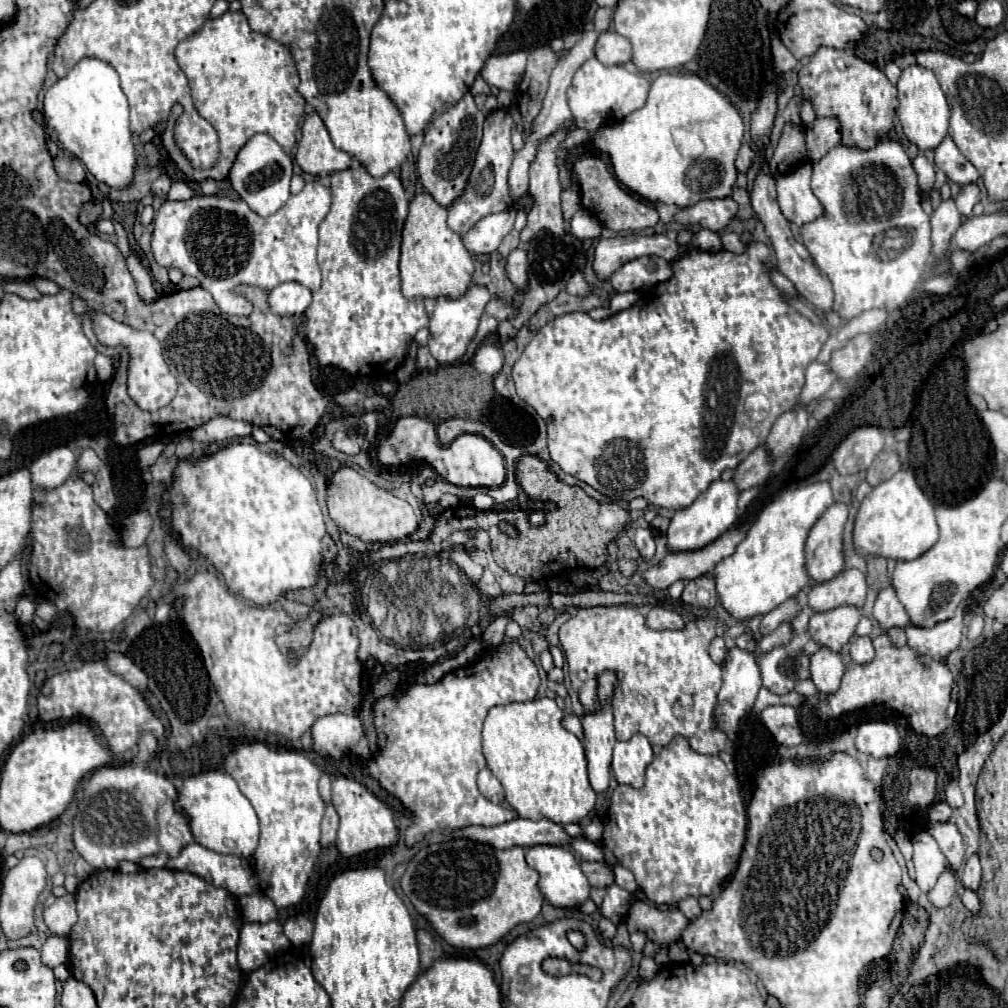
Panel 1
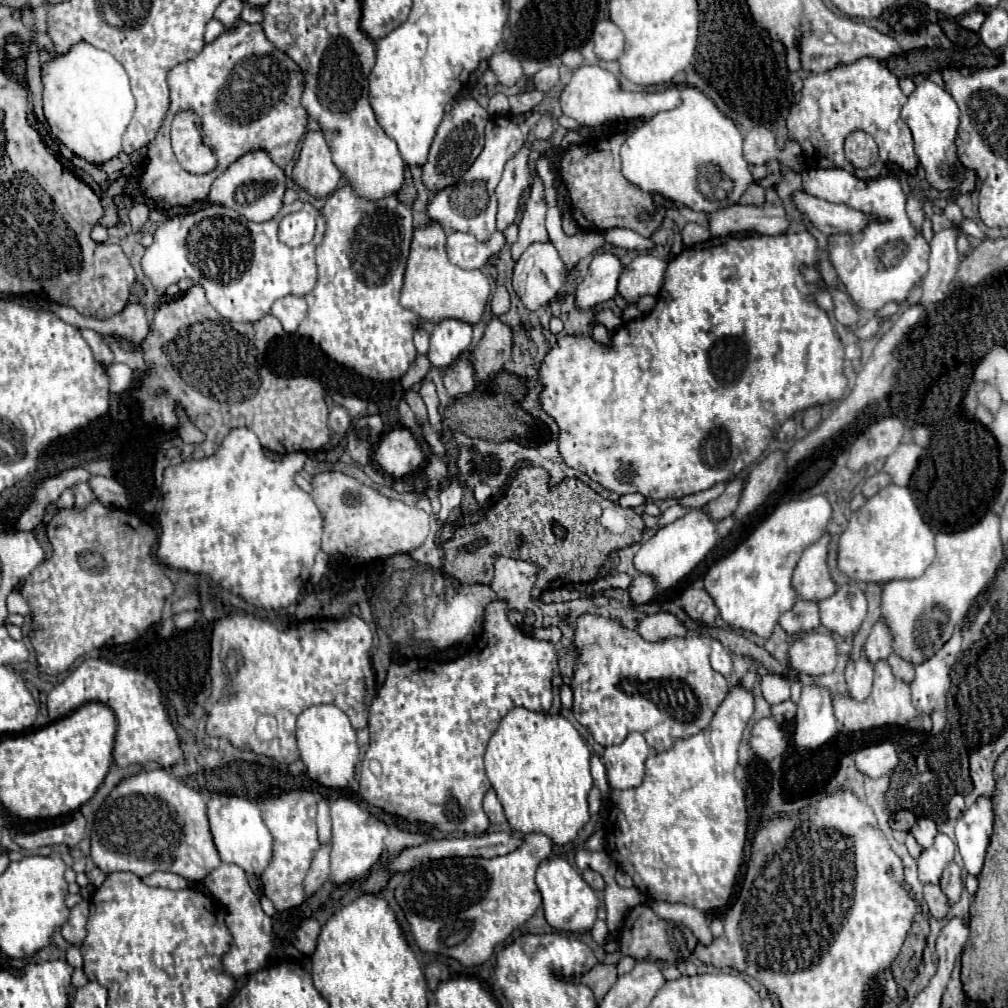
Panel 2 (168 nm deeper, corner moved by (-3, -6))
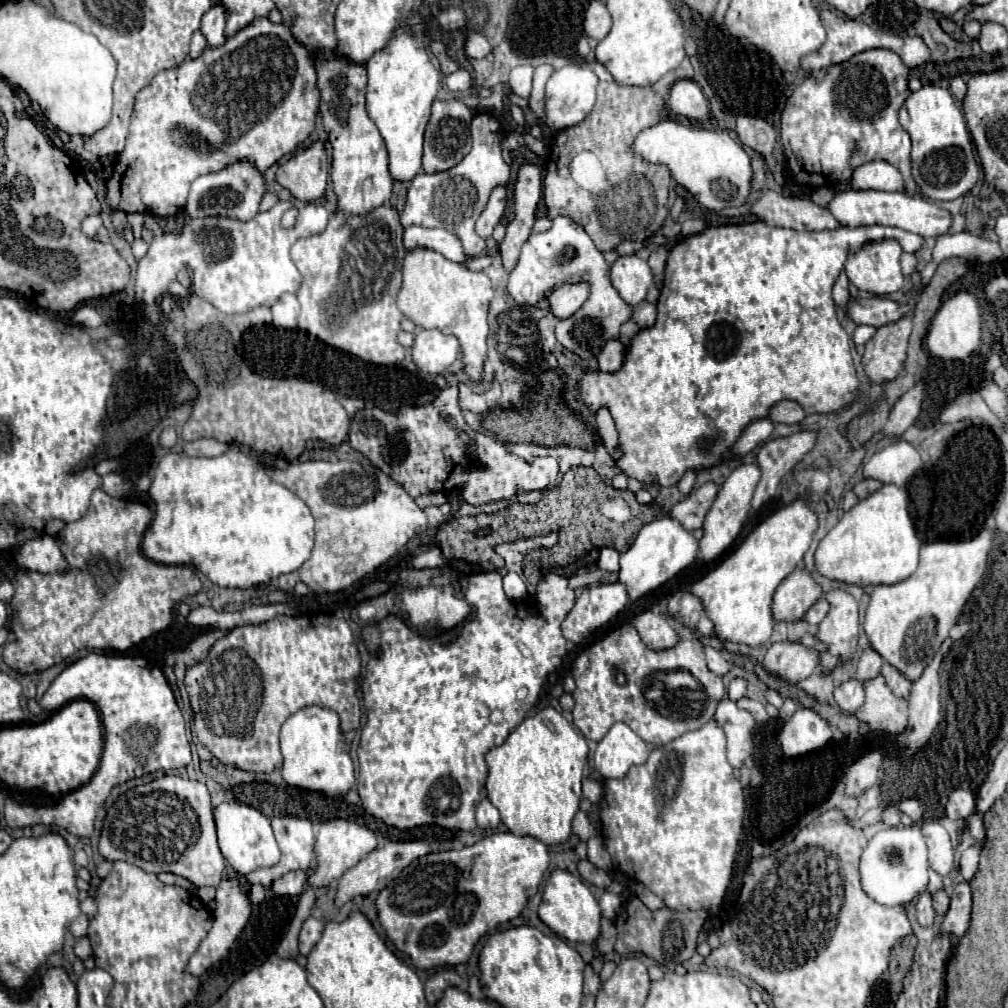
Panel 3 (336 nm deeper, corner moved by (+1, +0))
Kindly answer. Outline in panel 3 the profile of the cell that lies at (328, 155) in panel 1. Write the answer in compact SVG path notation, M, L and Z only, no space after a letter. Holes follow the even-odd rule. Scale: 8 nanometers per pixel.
M318 140L308 150L300 150L288 162L280 164L276 170L276 182L290 190L296 200L314 202L326 190L328 170L330 162L326 158L324 142Z

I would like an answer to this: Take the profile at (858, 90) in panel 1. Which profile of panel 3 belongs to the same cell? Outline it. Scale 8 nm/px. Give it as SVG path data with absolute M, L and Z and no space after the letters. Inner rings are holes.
M866 50L842 64L834 64L824 70L812 72L810 78L806 78L788 98L782 112L782 130L780 130L782 146L794 180L798 184L808 184L818 188L832 184L832 180L828 178L828 174L832 172L852 172L856 166L864 162L886 160L894 162L894 166L902 170L904 192L908 196L914 196L916 184L910 172L910 136L898 122L898 110L910 96L908 74L910 68L892 50Z

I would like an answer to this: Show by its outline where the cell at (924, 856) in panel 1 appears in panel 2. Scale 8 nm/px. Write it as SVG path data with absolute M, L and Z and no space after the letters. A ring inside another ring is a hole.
M938 834L928 850L922 850L918 860L918 878L922 884L938 884L944 866L954 858L954 842L946 834Z

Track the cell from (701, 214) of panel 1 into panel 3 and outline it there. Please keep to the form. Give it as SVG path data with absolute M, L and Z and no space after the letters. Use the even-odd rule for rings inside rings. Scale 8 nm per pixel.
M764 190L762 198L752 206L752 212L770 226L796 230L836 230L842 224L810 198L790 198Z

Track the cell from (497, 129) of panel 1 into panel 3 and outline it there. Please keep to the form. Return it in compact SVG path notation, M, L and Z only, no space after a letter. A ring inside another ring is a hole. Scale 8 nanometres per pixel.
M476 114L470 124L470 134L472 134L472 150L460 164L456 164L446 172L436 174L420 172L412 180L412 186L408 188L406 206L400 214L400 224L404 228L412 224L424 228L448 228L450 232L456 232L456 236L460 236L460 242L464 244L464 252L468 252L468 256L478 256L486 248L486 242L474 232L474 224L482 214L482 210L486 208L490 192L496 186L508 184L510 166L502 160L500 148L502 132L496 118L492 118L490 114Z

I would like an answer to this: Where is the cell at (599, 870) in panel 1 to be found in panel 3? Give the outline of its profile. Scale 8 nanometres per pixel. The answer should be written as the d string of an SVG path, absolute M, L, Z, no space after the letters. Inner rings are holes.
M582 860L582 862L578 862L578 872L580 872L580 876L586 880L586 882L590 882L590 884L594 884L594 886L598 886L598 888L606 888L606 886L610 886L610 876L604 872L604 870L600 870L600 868L596 868L592 862L588 862L588 860Z

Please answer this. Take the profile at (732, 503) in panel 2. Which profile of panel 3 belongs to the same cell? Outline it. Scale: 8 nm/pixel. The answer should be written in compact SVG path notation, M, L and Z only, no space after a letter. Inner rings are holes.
M706 482L698 490L690 492L682 502L674 504L670 508L670 516L674 520L680 520L680 524L684 524L684 528L688 528L688 530L702 528L704 516L706 516L708 508L712 506L718 490L720 488L714 482Z

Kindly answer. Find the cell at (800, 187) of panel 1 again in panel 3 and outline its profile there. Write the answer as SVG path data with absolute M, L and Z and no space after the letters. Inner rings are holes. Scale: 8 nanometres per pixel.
M866 190L866 192L838 192L834 200L828 204L828 210L836 216L836 220L848 228L858 226L872 226L872 224L884 224L884 226L896 226L920 236L942 236L952 226L952 214L944 208L938 208L934 202L924 200L922 196L906 196L904 192L878 192L878 190Z

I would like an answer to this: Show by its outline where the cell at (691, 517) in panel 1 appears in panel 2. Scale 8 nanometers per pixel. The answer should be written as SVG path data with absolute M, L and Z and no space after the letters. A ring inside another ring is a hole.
M694 508L676 522L664 526L658 530L636 554L634 566L636 570L650 574L658 580L658 590L668 590L676 586L684 576L688 576L706 556L708 552L716 546L718 542L718 530L716 530L716 520L708 516L704 508Z

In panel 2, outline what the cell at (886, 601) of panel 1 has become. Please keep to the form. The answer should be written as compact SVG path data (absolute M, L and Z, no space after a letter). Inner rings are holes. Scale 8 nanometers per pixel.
M878 620L874 624L874 628L864 644L864 652L870 662L888 658L892 654L892 632L888 630L888 626L882 620Z

